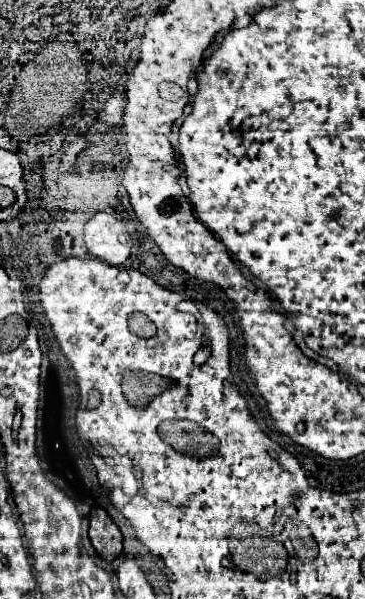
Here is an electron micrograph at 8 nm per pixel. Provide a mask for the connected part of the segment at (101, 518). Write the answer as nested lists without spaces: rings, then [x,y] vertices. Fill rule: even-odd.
[[[93,507],[91,509],[91,527],[89,527],[89,539],[95,547],[95,551],[111,561],[121,553],[121,541],[123,535],[119,531],[119,527],[111,521],[111,517],[107,515],[107,511],[103,511],[101,507]]]

